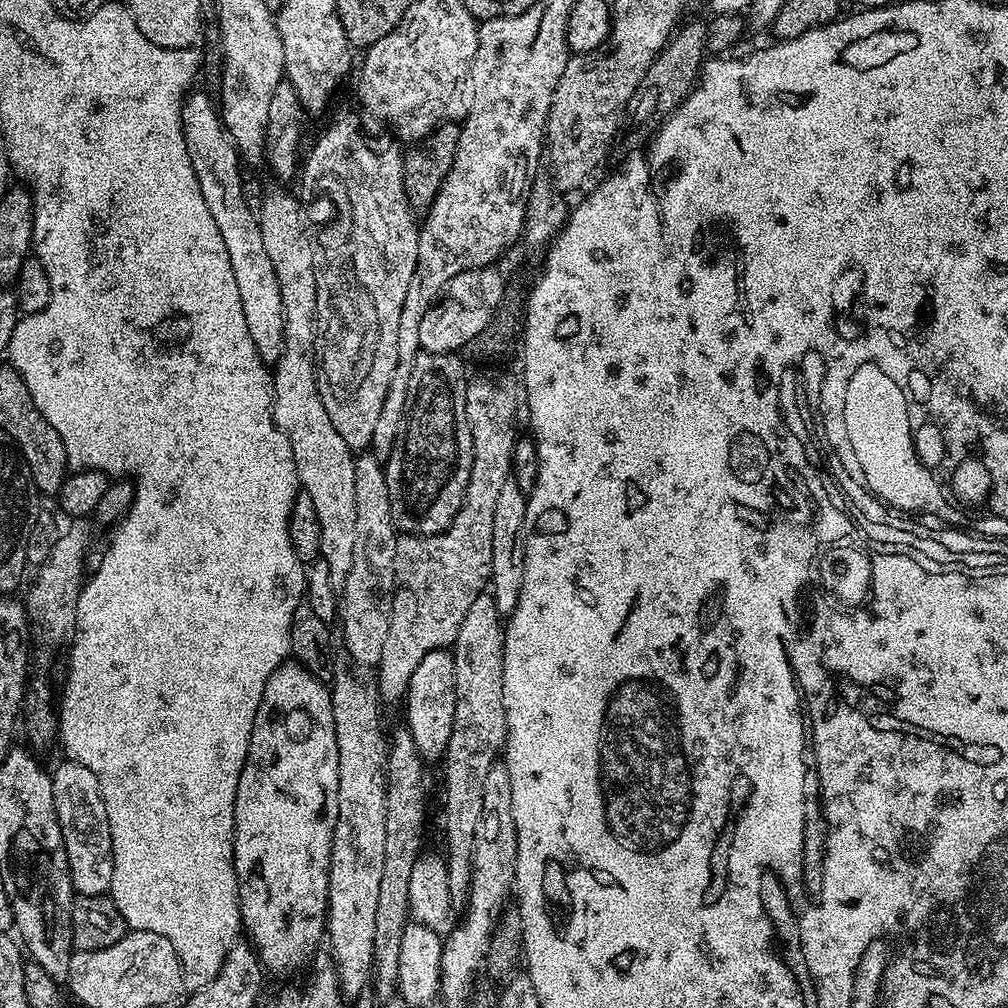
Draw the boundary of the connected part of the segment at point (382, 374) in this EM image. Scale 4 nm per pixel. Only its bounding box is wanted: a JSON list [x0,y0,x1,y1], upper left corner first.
[302,116,418,450]

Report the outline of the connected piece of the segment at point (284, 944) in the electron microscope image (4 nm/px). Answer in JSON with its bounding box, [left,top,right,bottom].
[234,662,338,976]

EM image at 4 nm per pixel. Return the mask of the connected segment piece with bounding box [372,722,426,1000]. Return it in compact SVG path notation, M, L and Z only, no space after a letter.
M400 722L396 729L391 729L390 744L388 750L388 766L386 769L386 863L382 866L382 882L378 889L378 915L374 922L374 958L372 966L374 969L374 986L376 982L376 996L380 1000L388 1000L395 997L398 992L398 964L402 959L402 930L410 923L410 874L414 870L414 862L422 854L424 844L424 767L425 761L422 759L418 746L414 746L414 734L410 734L407 723Z

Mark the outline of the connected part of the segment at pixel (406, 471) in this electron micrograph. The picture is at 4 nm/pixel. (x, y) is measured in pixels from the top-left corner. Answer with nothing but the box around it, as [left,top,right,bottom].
[384,351,472,536]

